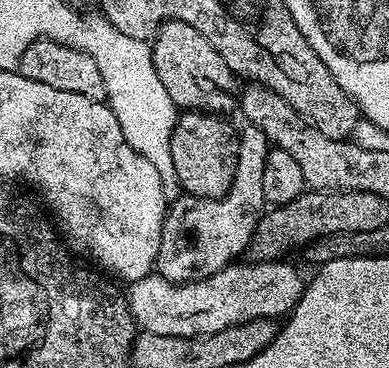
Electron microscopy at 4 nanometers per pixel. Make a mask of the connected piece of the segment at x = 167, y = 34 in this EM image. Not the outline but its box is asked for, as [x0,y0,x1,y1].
[152,21,239,115]

